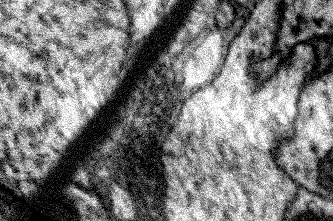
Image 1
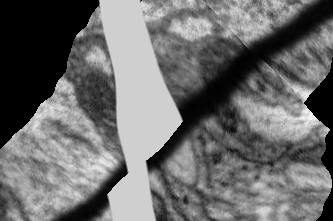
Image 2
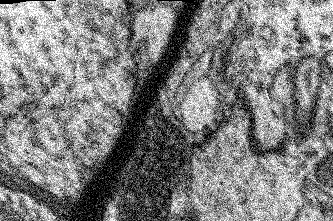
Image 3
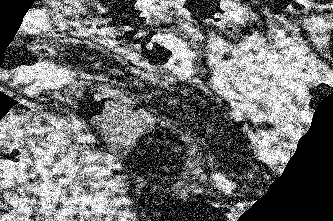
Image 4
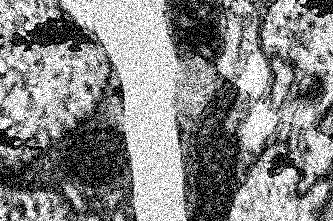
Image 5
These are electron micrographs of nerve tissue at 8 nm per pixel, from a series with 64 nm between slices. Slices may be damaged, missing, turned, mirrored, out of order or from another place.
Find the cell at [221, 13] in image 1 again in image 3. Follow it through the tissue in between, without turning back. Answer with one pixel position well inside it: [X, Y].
[230, 17]

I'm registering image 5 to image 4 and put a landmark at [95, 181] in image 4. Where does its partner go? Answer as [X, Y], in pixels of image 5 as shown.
[73, 80]

